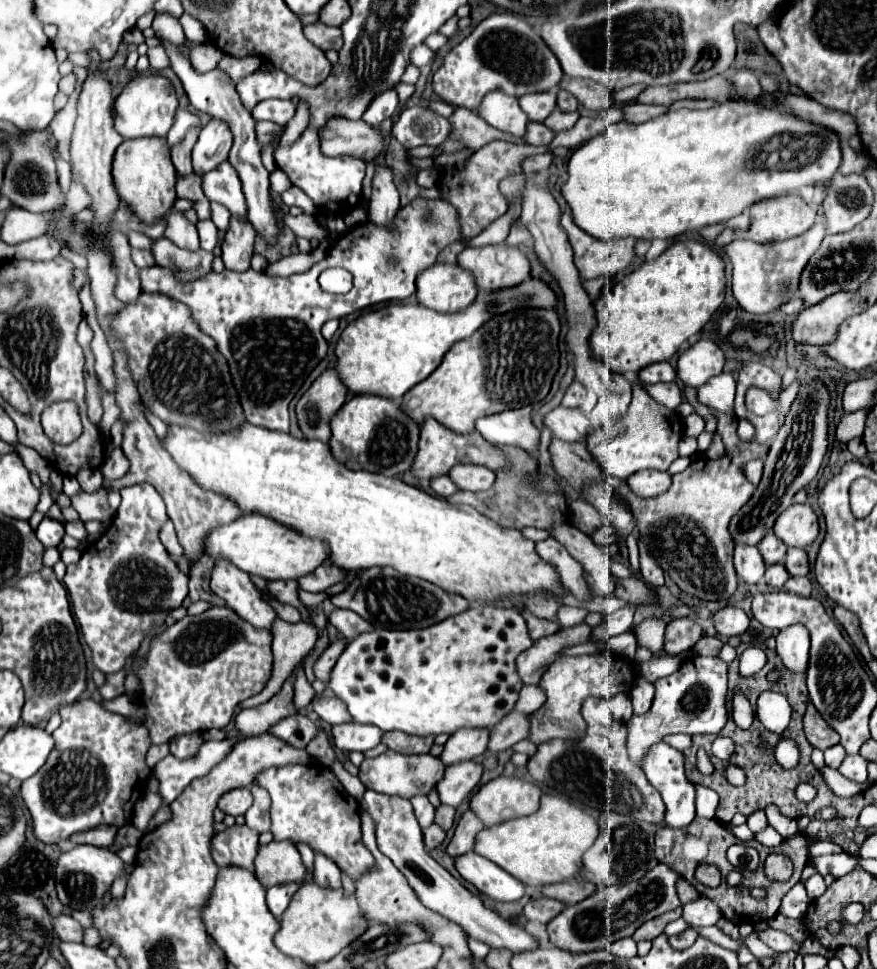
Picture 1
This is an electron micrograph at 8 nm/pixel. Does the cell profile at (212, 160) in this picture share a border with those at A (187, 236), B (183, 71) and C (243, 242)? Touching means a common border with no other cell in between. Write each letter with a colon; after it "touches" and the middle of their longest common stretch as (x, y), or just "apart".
A: apart
B: touches (229, 131)
C: apart

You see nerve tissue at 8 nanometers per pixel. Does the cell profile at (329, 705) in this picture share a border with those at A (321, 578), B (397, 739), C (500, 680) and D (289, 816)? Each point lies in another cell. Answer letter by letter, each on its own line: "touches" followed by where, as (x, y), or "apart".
A: apart
B: apart
C: touches (341, 701)
D: apart

